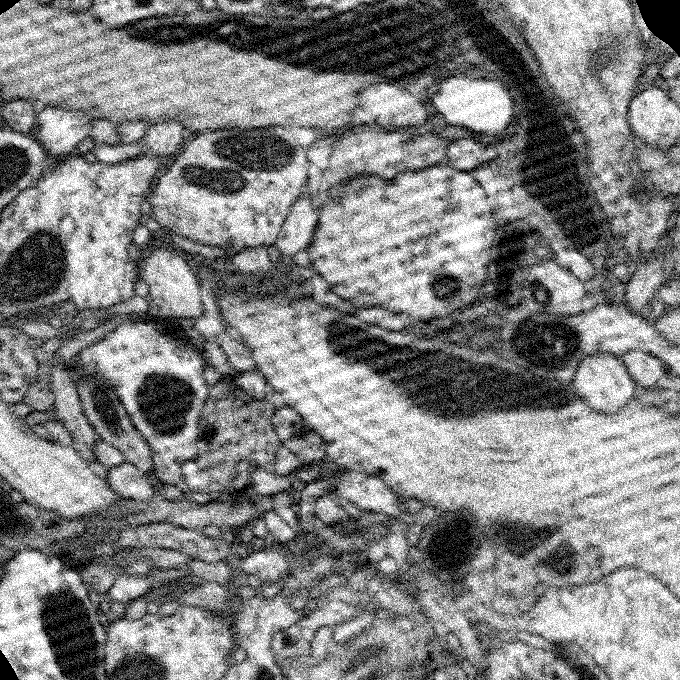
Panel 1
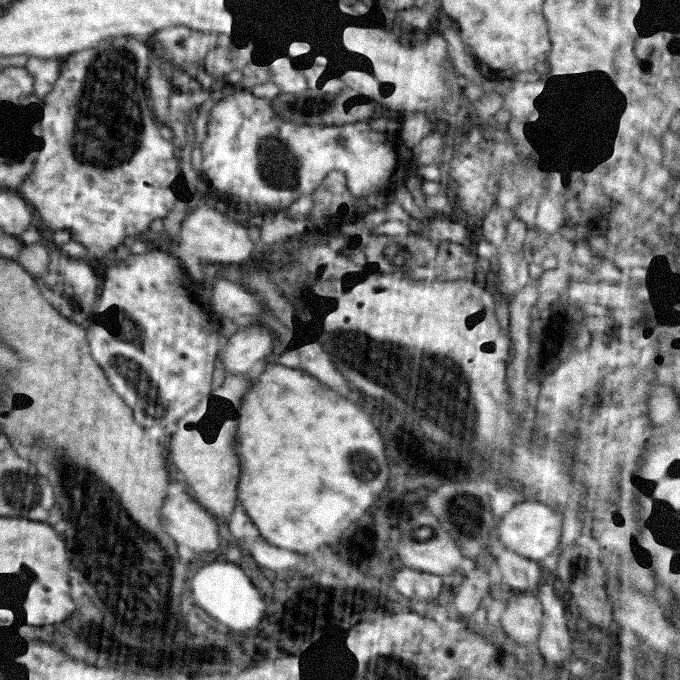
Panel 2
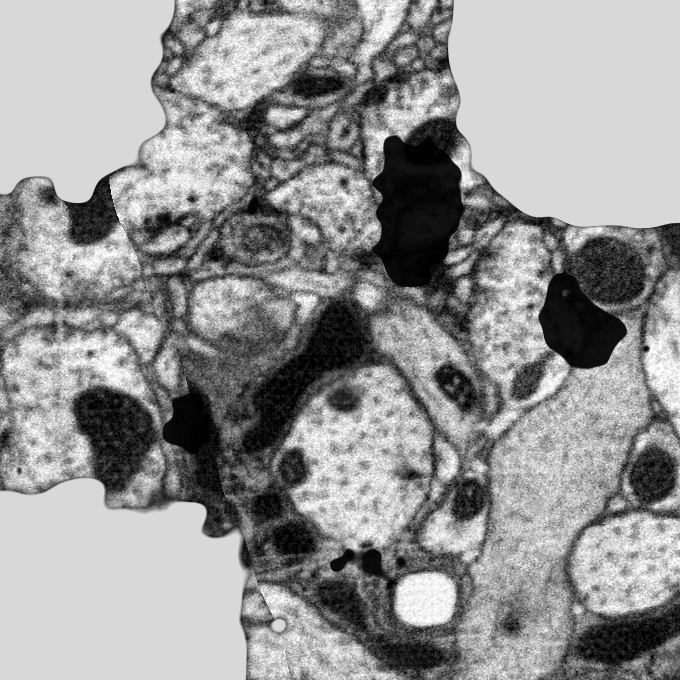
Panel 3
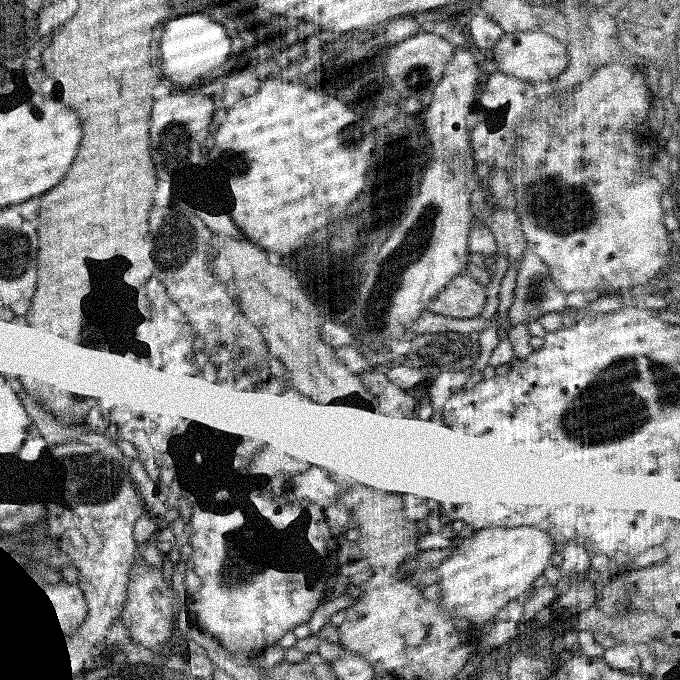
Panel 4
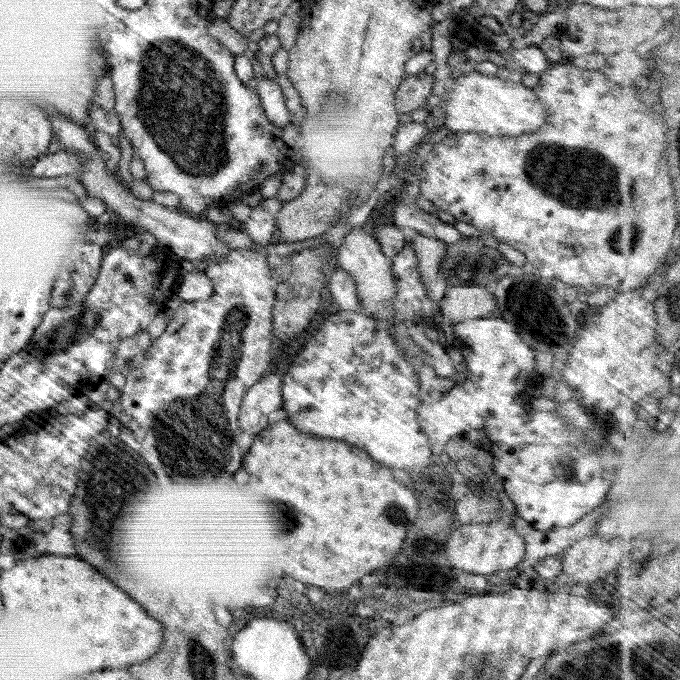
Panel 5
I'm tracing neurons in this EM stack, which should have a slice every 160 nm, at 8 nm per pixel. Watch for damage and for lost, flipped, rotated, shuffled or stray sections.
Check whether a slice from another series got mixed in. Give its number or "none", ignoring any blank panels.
none

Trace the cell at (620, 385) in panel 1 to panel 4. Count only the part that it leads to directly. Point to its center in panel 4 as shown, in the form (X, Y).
(535, 56)

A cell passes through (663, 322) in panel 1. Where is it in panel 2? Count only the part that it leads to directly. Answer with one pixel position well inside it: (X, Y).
(520, 623)

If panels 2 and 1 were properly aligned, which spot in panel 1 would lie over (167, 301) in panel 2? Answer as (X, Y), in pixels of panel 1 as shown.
(212, 219)

